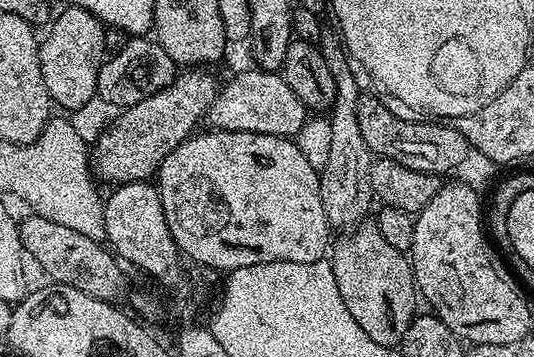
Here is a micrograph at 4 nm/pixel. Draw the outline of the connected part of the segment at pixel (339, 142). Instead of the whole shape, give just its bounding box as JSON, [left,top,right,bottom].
[319,30,375,229]

